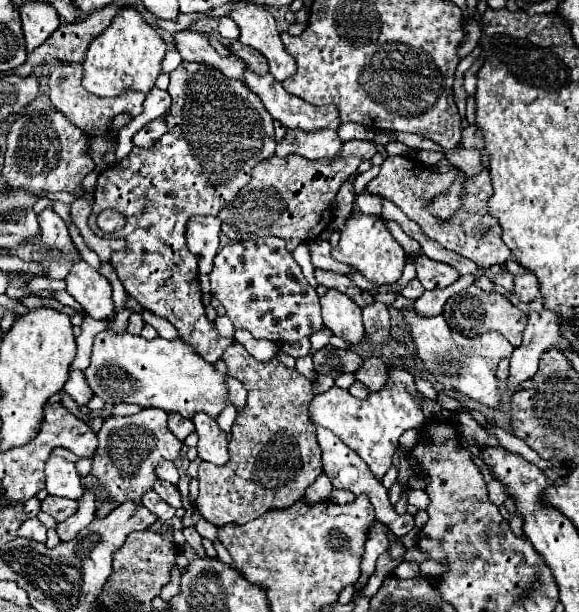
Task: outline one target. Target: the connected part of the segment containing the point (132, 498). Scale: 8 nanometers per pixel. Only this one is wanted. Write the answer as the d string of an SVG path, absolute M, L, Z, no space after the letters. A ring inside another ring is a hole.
M155 408L141 410L133 416L109 416L103 428L97 432L97 438L99 446L91 458L91 476L97 478L113 506L119 506L127 500L135 506L143 506L143 494L153 490L153 484L159 480L155 474L157 466L167 460L177 460L183 448L183 442L167 430L167 414Z

